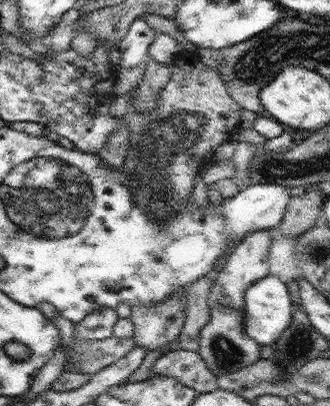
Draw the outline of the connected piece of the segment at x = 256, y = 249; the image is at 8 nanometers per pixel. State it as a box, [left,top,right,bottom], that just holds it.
[198,229,272,377]

